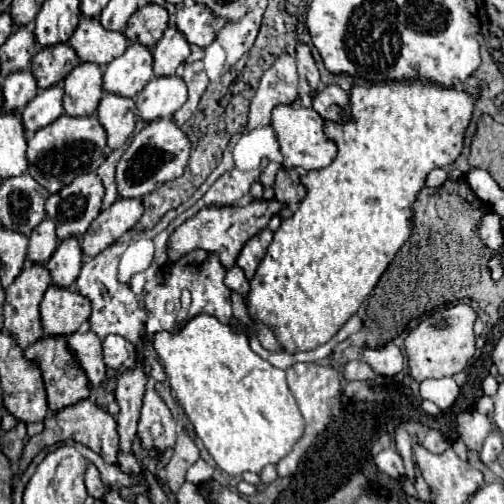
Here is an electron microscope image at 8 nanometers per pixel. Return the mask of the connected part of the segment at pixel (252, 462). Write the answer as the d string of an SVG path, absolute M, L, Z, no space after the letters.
M198 314L198 316L190 318L184 326L180 326L178 332L166 332L166 330L156 332L156 334L154 334L154 350L156 350L158 358L160 358L160 364L164 366L166 378L168 378L170 388L172 388L172 394L174 394L174 400L182 406L184 414L188 416L190 424L194 426L196 438L204 444L204 448L206 448L208 454L214 458L214 462L216 462L224 472L228 472L230 476L242 476L244 472L256 472L256 474L258 474L258 472L262 472L262 468L264 468L266 464L278 464L278 462L290 452L292 444L302 436L302 432L304 432L304 418L302 418L302 414L300 414L300 410L298 410L298 404L296 404L296 400L294 400L294 396L292 396L292 392L290 392L290 388L288 388L288 384L286 384L286 372L280 370L280 368L276 368L276 366L272 366L272 364L266 362L264 358L260 358L256 352L252 352L252 348L250 348L250 344L248 344L248 338L246 338L242 332L238 332L234 326L230 326L230 324L220 324L220 322L218 322L214 316L210 316L210 314Z

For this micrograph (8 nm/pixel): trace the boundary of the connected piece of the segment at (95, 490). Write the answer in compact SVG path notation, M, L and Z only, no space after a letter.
M88 464L88 470L86 470L86 488L88 488L90 496L100 498L100 500L106 494L106 488L104 488L104 484L100 480L100 474L98 474L98 470L96 470L94 464Z

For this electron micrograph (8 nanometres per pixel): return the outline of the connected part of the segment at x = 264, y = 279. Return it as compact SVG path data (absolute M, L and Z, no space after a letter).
M394 82L394 84L384 84L384 86L370 86L370 88L362 88L362 86L354 86L354 90L350 92L350 108L352 108L352 116L354 120L348 124L334 124L334 122L326 122L326 136L332 138L338 144L338 156L334 158L334 162L326 168L320 170L312 170L306 172L302 176L302 182L308 190L306 198L300 202L298 210L294 212L292 218L286 218L282 222L282 226L276 230L272 244L268 246L268 252L264 256L264 260L260 262L256 274L250 280L250 292L248 292L248 314L252 320L266 324L276 340L282 344L284 352L288 354L296 354L296 352L308 352L314 350L322 344L326 344L344 324L350 316L354 316L360 308L360 304L370 296L372 288L376 286L378 278L382 276L382 272L388 268L388 264L392 262L394 254L400 250L400 246L408 240L410 236L410 206L416 200L416 194L424 188L424 178L430 170L440 168L440 166L448 166L452 164L462 150L462 142L464 142L464 130L470 122L470 114L472 114L472 106L474 106L474 98L458 92L454 88L442 88L436 84L422 84L422 82Z

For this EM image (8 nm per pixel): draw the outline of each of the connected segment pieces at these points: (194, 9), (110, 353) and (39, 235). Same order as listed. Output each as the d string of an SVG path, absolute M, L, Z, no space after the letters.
M194 4L190 8L180 6L176 10L174 26L184 34L184 38L188 40L188 44L206 48L216 38L214 30L210 26L212 18L214 18L214 14L206 6L202 6L202 4Z
M116 334L106 336L102 346L104 346L104 364L110 370L118 370L124 364L124 360L128 358L128 354L130 354L130 350L126 348L128 340L122 338L122 336L116 336Z
M48 218L34 228L28 242L28 260L32 264L46 264L46 260L50 260L58 242L54 230L56 230L56 224Z

